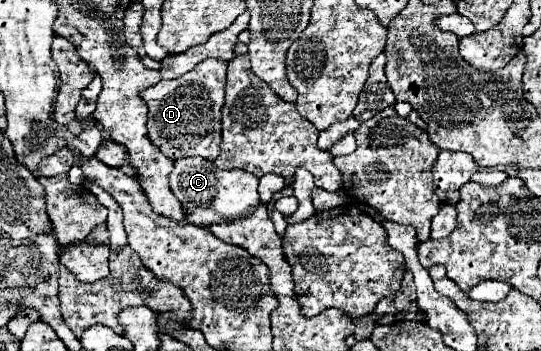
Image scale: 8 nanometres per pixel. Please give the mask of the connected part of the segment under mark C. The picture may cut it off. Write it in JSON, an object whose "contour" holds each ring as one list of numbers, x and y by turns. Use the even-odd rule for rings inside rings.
{"contour":[[198,156,178,158,174,162,174,170,170,172,170,188,188,210,186,220,202,228,208,228,214,222,230,222,240,216,250,216,260,204,256,176,242,170,220,170,210,160,202,160]]}

